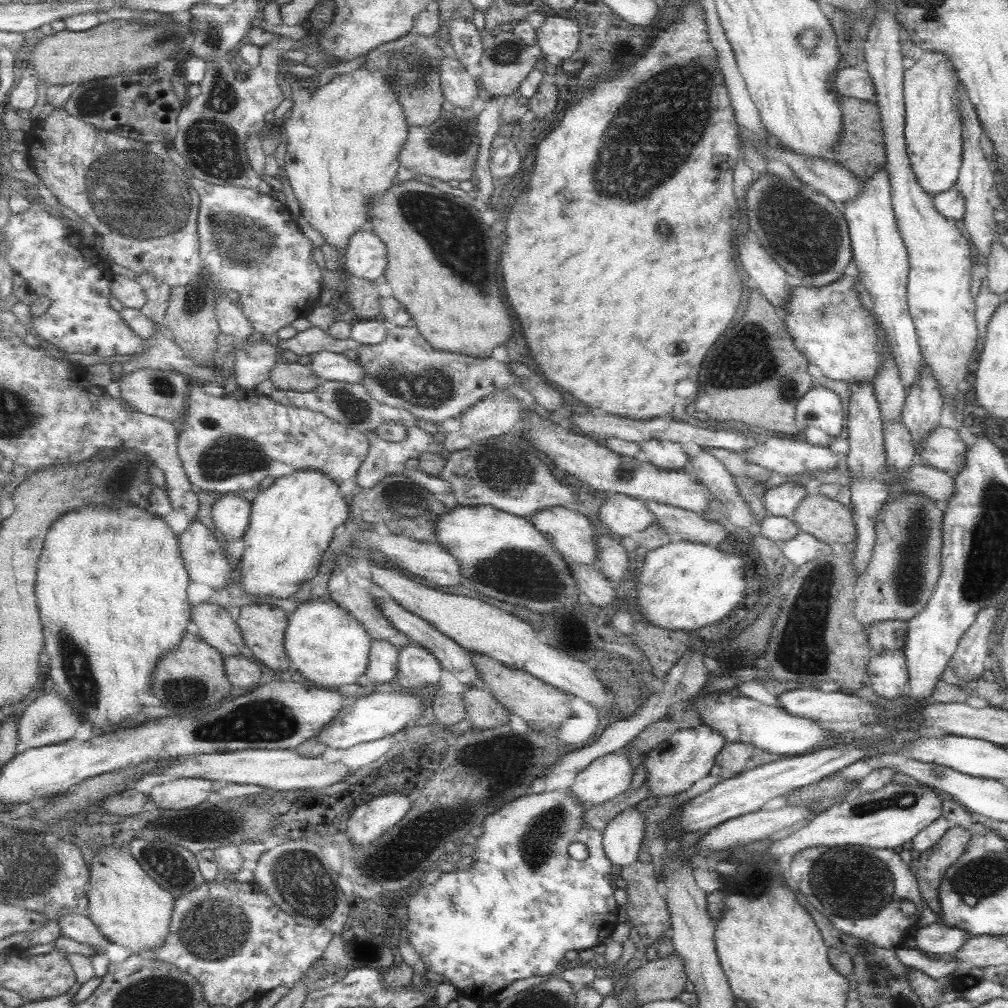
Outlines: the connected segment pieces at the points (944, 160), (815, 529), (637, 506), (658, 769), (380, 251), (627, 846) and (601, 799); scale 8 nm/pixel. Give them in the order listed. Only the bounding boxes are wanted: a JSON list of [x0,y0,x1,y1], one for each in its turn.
[[903,52,965,222],[791,494,857,546],[599,494,655,538],[645,724,727,798],[343,226,389,282],[605,810,647,866],[569,752,637,806]]

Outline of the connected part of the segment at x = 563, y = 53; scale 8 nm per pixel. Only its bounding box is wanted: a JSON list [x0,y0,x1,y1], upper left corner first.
[537,16,581,62]

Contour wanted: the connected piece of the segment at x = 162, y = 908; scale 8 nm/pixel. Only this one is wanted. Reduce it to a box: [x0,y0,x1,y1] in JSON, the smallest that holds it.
[89,848,175,956]

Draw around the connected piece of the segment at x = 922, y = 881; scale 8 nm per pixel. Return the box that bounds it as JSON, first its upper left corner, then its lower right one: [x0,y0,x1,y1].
[909,826,971,918]

